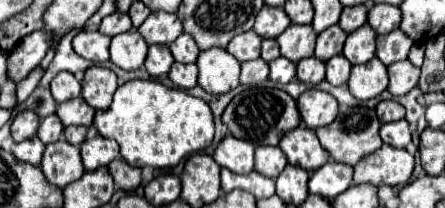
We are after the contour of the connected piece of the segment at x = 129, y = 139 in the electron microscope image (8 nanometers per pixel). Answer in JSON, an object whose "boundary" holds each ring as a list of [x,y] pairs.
{"boundary":[[[130,80],[118,86],[108,110],[96,110],[94,126],[100,136],[120,144],[120,154],[130,166],[174,168],[184,156],[204,150],[214,140],[210,106],[180,88],[168,88],[156,80]]]}

